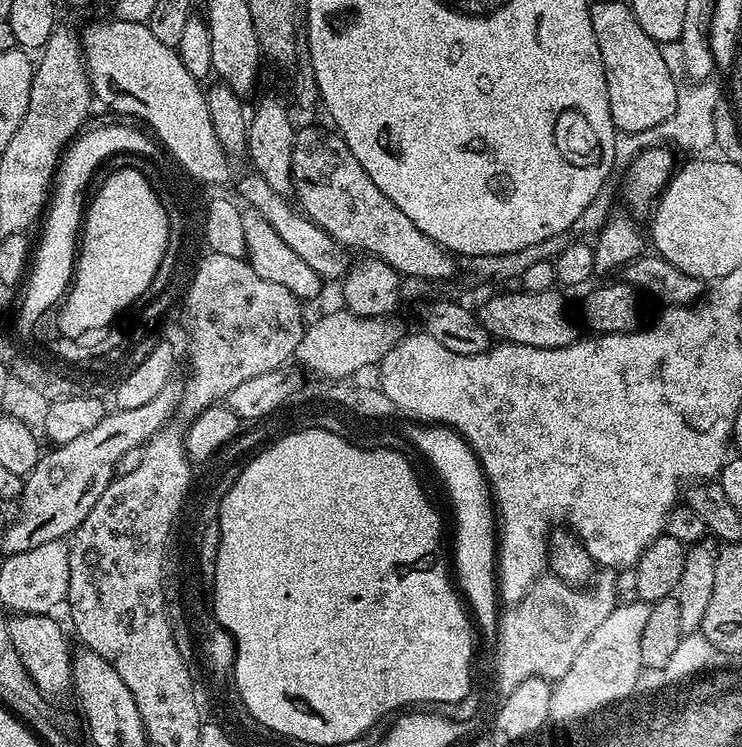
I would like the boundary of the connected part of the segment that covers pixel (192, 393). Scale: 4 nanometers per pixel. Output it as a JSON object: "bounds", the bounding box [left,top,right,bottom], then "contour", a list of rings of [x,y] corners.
{"bounds":[178,252,306,418],"contour":[[[208,252],[199,257],[192,284],[183,297],[184,312],[188,315],[188,360],[192,369],[188,381],[183,381],[178,412],[195,418],[207,408],[219,405],[236,386],[268,371],[283,369],[287,360],[295,357],[298,342],[302,342],[306,320],[300,317],[301,301],[276,282],[258,278],[247,259],[226,258],[226,254]]]}

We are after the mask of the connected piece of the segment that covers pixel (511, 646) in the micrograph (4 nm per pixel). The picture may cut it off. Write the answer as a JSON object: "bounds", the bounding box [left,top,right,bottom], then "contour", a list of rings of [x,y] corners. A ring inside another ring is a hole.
{"bounds":[494,570,618,693],"contour":[[[604,570],[591,581],[589,592],[580,586],[563,584],[551,574],[545,574],[533,584],[532,589],[520,600],[519,604],[509,607],[499,617],[499,631],[496,633],[494,651],[496,651],[496,676],[500,679],[500,684],[504,687],[505,693],[513,692],[526,678],[541,676],[543,680],[555,682],[561,680],[570,670],[578,650],[594,634],[594,629],[606,619],[606,614],[610,614],[618,606],[616,600],[616,580],[611,571]]]}

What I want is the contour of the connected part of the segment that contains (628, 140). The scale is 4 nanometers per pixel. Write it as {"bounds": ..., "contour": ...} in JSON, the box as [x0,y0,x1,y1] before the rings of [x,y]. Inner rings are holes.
{"bounds":[613,82,722,170],"contour":[[[684,82],[676,89],[676,109],[666,122],[658,122],[650,130],[641,132],[630,132],[618,134],[614,138],[614,162],[613,169],[624,170],[632,163],[632,160],[645,148],[659,148],[671,146],[673,149],[681,148],[688,154],[704,154],[707,148],[714,145],[714,130],[718,126],[718,117],[715,114],[715,107],[722,100],[720,88],[713,82]]]}

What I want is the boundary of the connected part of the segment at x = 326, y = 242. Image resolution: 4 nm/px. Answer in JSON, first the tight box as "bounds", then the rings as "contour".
{"bounds":[239,174,350,281],"contour":[[[255,174],[244,176],[240,180],[240,196],[239,199],[245,205],[248,203],[251,211],[262,214],[262,218],[266,218],[266,222],[270,222],[270,226],[274,226],[274,230],[282,238],[282,242],[286,242],[286,246],[290,246],[290,250],[294,250],[294,254],[298,254],[298,258],[302,258],[302,262],[306,262],[306,266],[310,266],[310,270],[314,270],[325,281],[336,279],[339,281],[347,273],[350,260],[344,257],[346,255],[344,245],[338,243],[334,238],[330,238],[330,234],[326,234],[326,230],[319,228],[303,212],[299,210],[291,212],[287,202],[284,201],[287,199],[281,192],[274,190],[274,186],[270,186],[270,182],[266,182],[261,176]]]}

